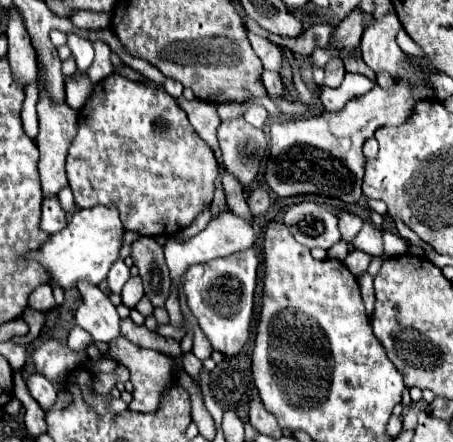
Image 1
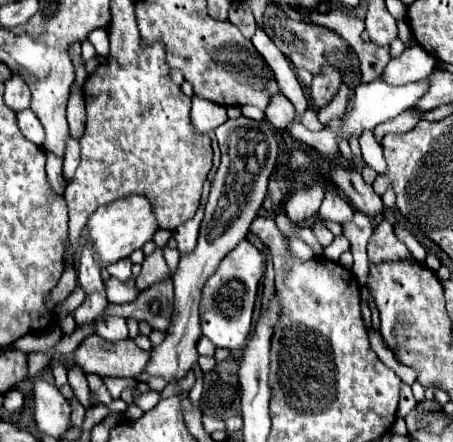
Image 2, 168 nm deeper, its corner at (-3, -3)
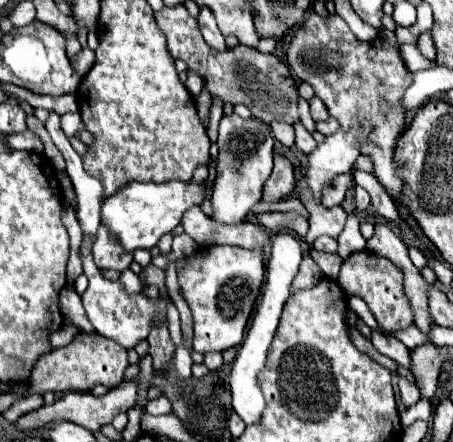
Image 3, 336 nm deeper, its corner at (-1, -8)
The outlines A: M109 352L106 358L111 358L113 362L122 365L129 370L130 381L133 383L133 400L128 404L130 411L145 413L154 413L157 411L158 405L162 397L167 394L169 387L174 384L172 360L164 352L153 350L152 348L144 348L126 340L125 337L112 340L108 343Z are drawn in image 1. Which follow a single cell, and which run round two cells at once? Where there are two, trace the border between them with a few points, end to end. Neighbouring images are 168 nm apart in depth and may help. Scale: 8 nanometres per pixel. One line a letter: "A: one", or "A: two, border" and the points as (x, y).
A: one

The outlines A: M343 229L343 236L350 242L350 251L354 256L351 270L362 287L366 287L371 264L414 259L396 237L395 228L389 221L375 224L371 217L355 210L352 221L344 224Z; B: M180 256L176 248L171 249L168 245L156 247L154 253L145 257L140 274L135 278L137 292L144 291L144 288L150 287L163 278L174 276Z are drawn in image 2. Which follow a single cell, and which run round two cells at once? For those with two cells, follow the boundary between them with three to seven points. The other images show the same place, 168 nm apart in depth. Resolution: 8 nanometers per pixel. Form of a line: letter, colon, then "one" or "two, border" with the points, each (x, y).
A: two, border (376, 224), (366, 247), (366, 256), (370, 264)
B: two, border (163, 247), (163, 258), (170, 276)

